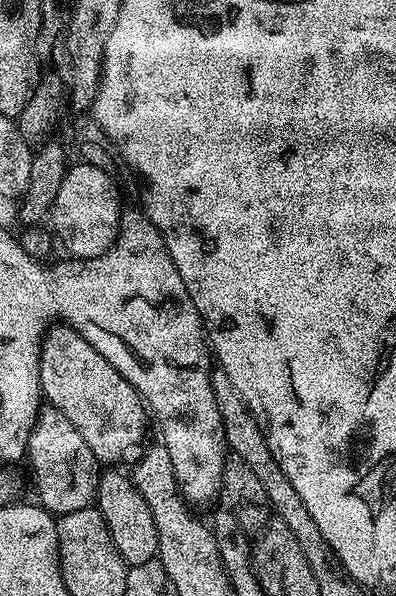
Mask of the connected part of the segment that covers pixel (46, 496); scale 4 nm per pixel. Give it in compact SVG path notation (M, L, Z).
M47 406L36 416L25 460L31 463L38 503L48 512L61 517L73 510L92 507L101 465L95 459L93 450L89 450L89 442L85 442L81 430L77 430L77 426L73 426L61 410Z

